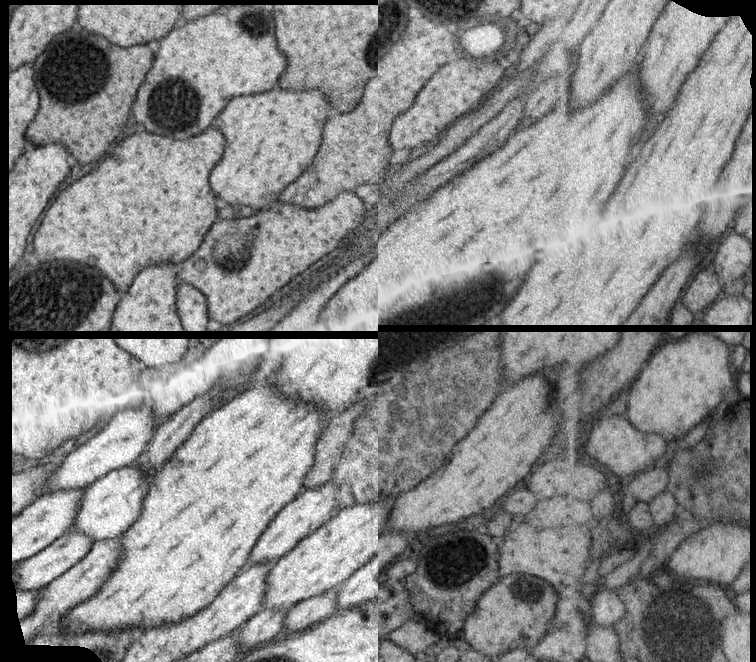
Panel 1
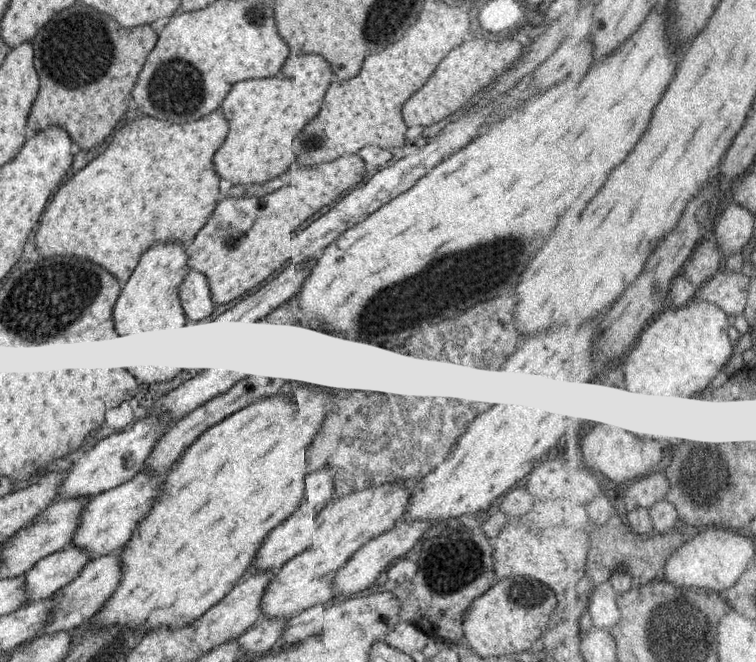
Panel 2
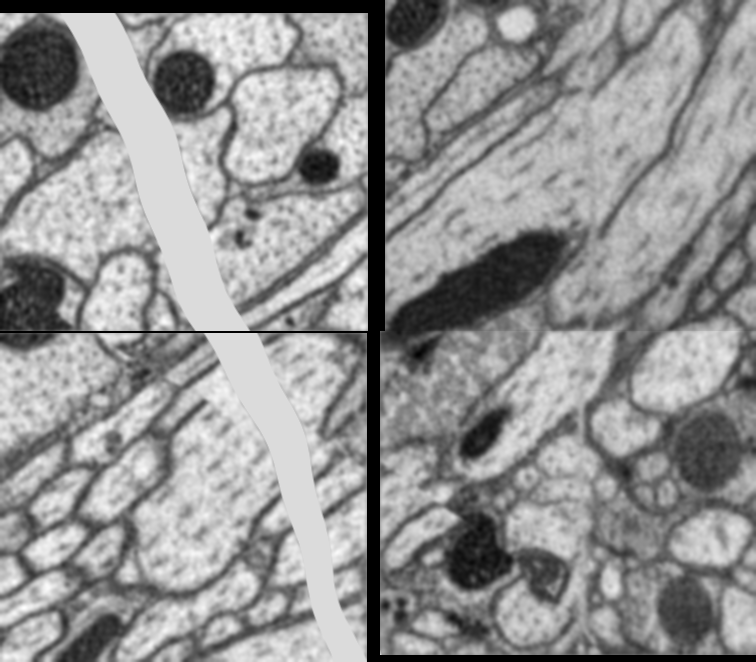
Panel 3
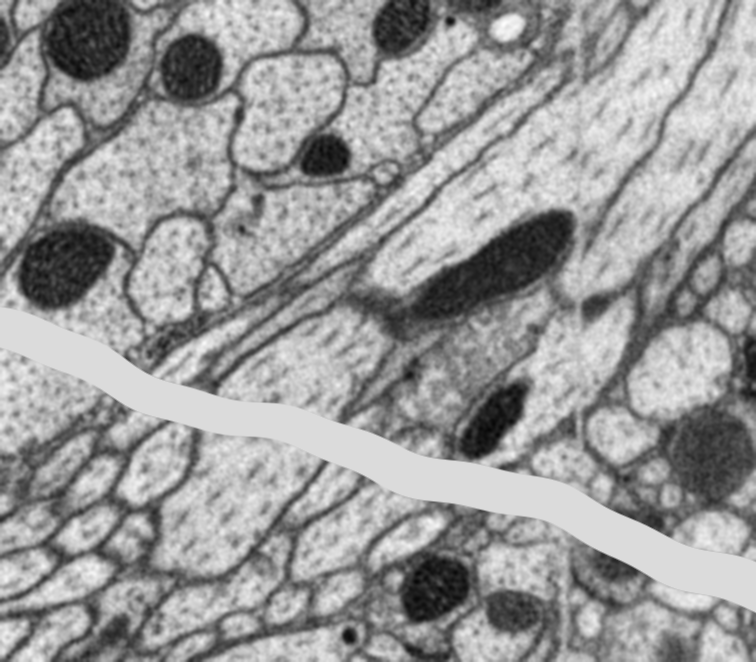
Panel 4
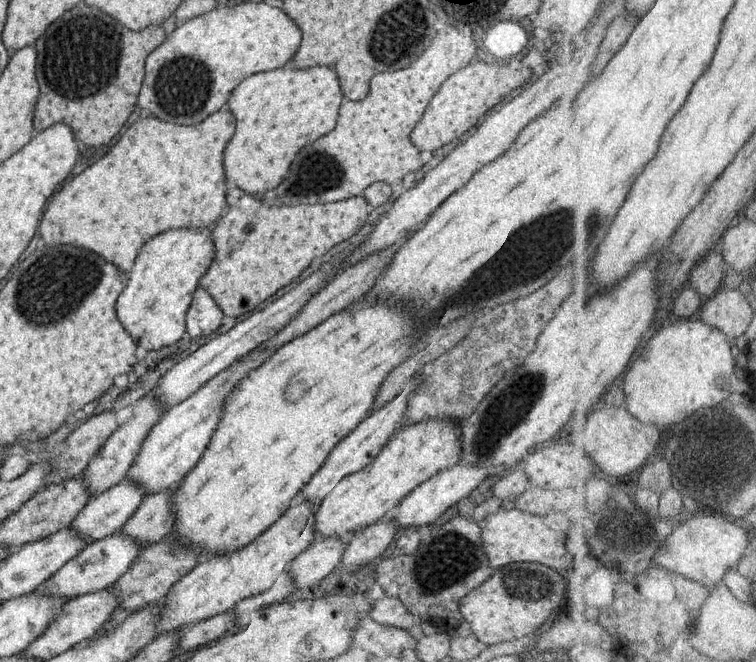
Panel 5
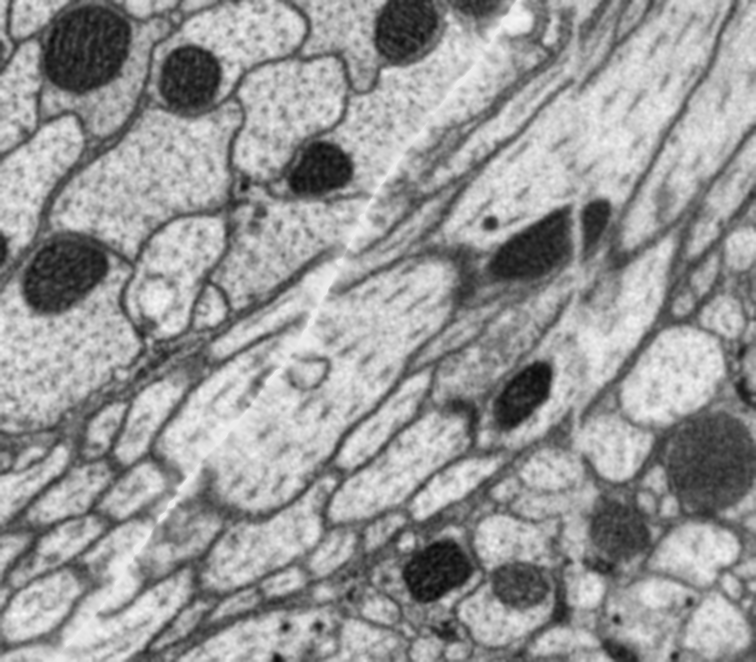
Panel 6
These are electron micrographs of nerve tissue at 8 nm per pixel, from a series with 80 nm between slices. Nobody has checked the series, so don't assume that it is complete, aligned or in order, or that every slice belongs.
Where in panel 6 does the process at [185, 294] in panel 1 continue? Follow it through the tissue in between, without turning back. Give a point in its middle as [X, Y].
[211, 310]

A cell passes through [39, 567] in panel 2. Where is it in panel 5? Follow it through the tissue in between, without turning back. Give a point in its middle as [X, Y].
[104, 514]

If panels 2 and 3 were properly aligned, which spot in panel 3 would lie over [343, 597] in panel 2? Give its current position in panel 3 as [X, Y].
[357, 597]

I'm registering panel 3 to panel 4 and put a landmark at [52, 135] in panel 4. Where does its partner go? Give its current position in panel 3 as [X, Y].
[5, 163]

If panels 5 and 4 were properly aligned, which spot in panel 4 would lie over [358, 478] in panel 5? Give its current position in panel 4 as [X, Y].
[344, 508]

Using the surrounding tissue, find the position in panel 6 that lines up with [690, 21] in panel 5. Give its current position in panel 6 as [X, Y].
[688, 26]

